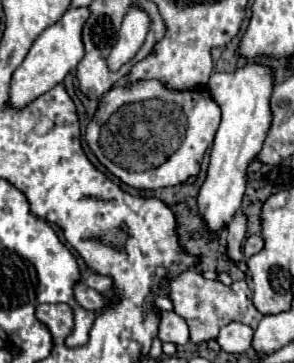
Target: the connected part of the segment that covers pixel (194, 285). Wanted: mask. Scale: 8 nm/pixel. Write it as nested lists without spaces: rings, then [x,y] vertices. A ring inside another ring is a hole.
[[[197,271],[179,273],[177,277],[173,277],[169,281],[169,299],[173,303],[173,311],[187,321],[193,343],[217,339],[219,329],[223,327],[223,323],[227,325],[231,321],[241,321],[241,323],[251,325],[255,329],[257,323],[263,319],[263,313],[259,313],[253,307],[251,295],[253,293],[251,293],[249,285],[243,279],[241,281],[233,281],[227,287],[227,285],[223,285],[219,281],[203,279],[203,275],[197,273]]]

